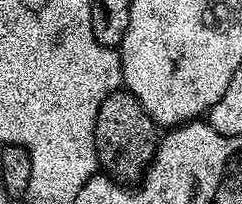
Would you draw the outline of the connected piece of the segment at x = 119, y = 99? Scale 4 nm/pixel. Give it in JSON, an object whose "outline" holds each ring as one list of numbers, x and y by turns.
{"outline":[[124,90,113,92,110,96,108,93,102,99,93,124,93,142,100,167,122,186,140,181,152,161,155,148,152,143,149,145,137,136,149,136,153,131,154,125,133,96]]}

